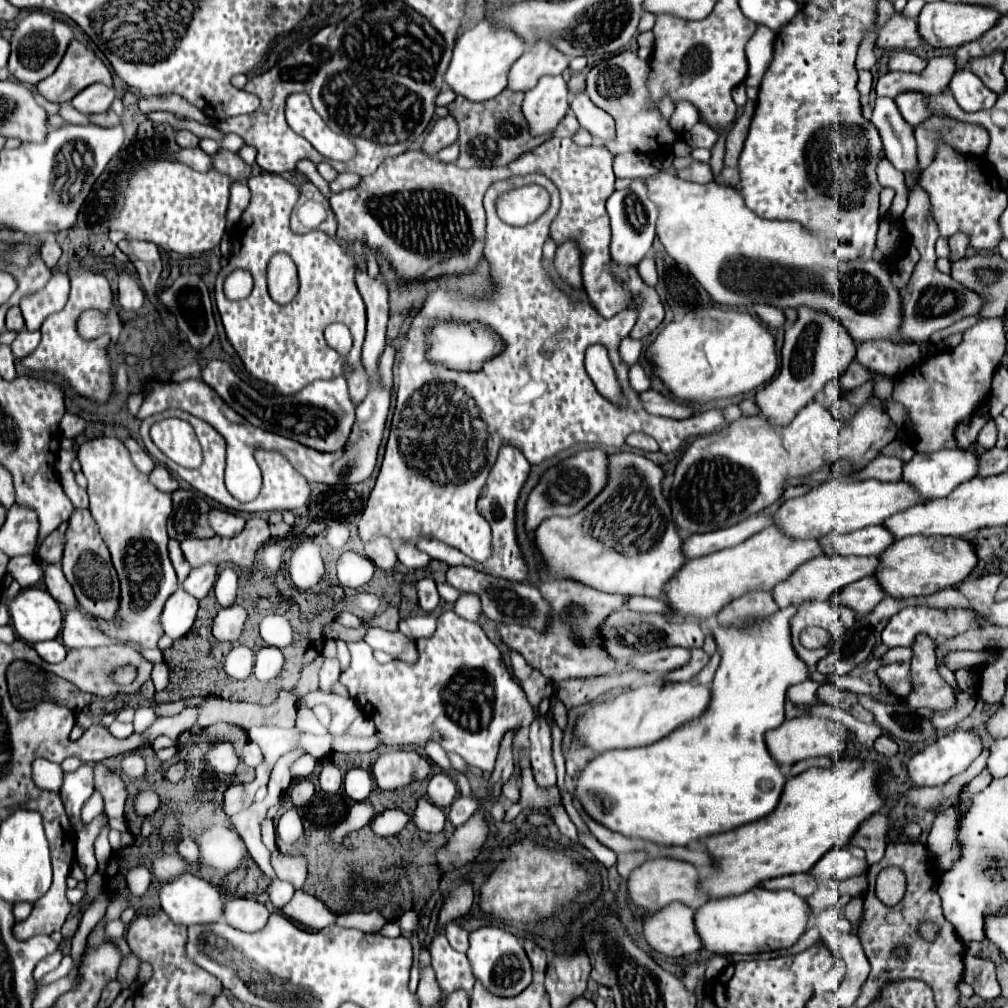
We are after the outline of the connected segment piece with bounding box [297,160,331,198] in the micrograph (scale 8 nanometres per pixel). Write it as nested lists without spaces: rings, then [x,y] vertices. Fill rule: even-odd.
[[[301,160],[301,162],[297,162],[297,170],[299,170],[301,174],[305,174],[327,198],[331,196],[331,190],[329,190],[329,186],[327,186],[327,182],[319,176],[319,172],[317,172],[317,168],[315,168],[315,164],[313,164],[311,160]]]

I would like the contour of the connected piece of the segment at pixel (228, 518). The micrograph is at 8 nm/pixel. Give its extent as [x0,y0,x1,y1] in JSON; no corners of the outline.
[209,510,245,538]

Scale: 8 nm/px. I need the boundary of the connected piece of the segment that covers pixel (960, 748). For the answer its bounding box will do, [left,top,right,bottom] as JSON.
[909,728,983,787]

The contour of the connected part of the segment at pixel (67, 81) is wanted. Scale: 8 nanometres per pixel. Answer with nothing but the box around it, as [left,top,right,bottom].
[37,40,113,102]

